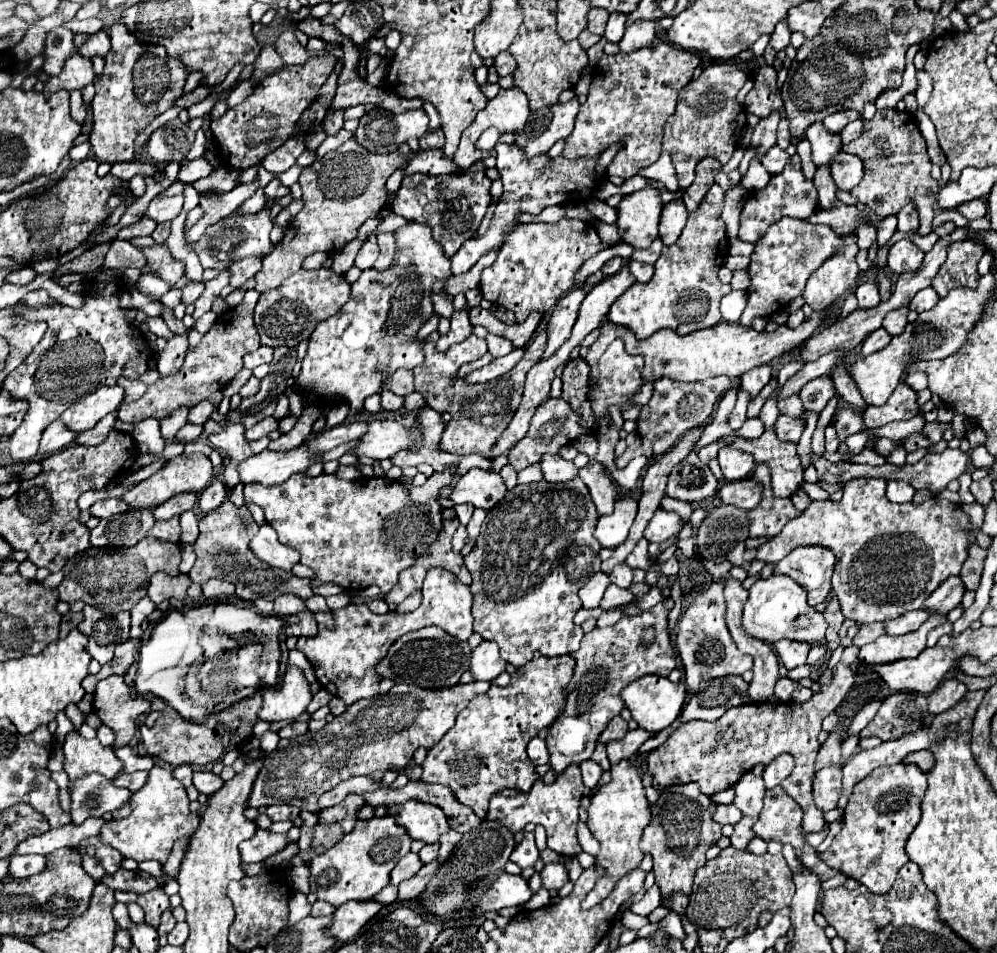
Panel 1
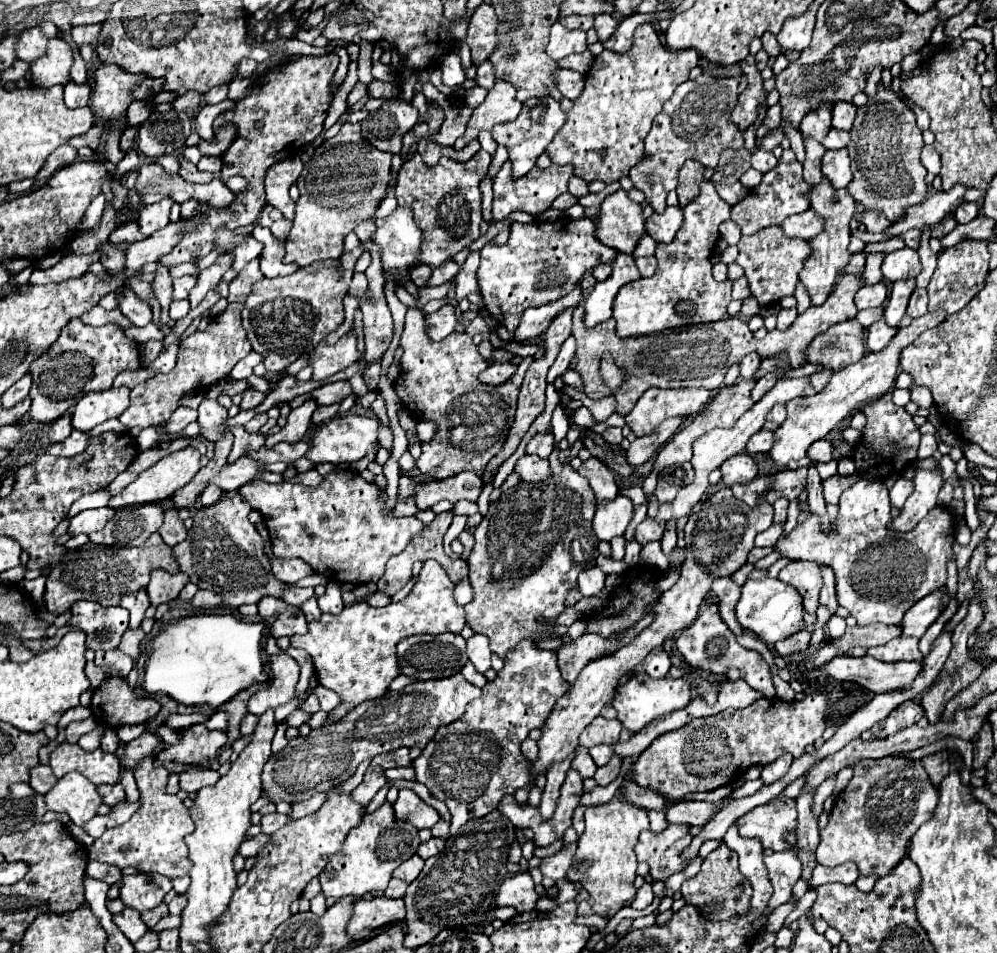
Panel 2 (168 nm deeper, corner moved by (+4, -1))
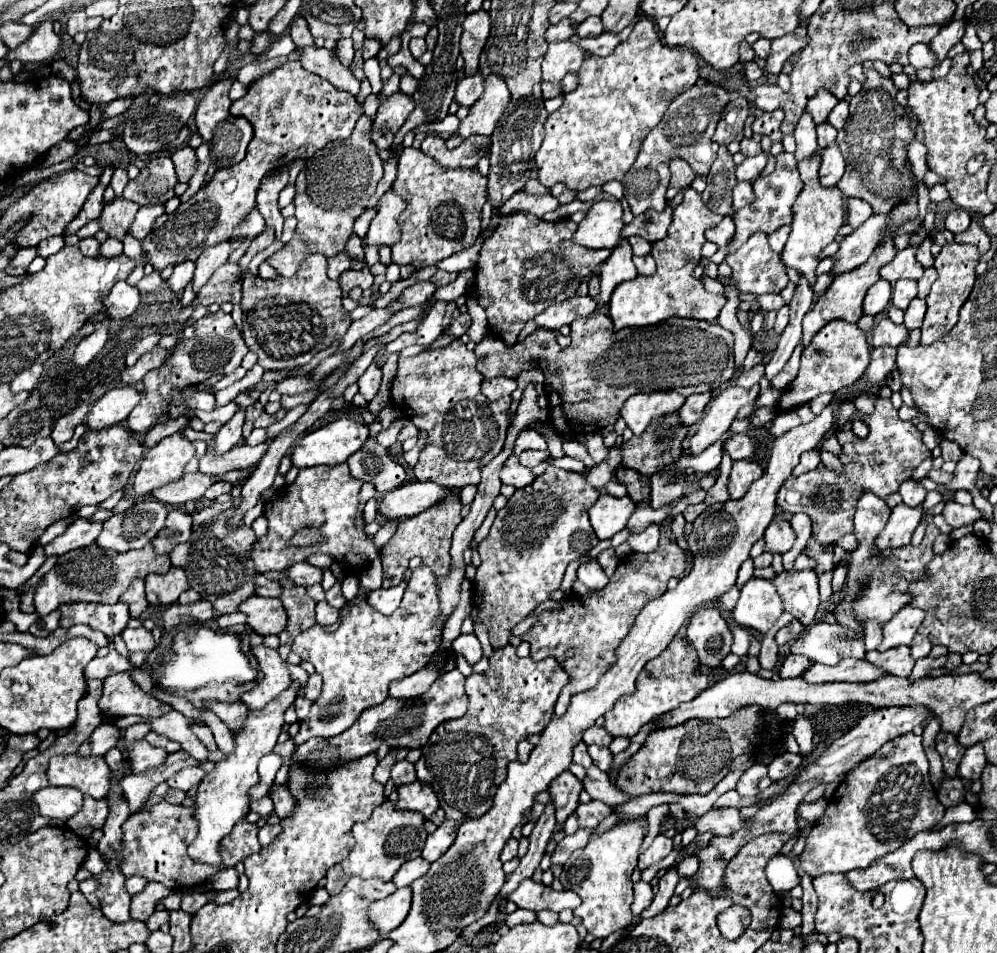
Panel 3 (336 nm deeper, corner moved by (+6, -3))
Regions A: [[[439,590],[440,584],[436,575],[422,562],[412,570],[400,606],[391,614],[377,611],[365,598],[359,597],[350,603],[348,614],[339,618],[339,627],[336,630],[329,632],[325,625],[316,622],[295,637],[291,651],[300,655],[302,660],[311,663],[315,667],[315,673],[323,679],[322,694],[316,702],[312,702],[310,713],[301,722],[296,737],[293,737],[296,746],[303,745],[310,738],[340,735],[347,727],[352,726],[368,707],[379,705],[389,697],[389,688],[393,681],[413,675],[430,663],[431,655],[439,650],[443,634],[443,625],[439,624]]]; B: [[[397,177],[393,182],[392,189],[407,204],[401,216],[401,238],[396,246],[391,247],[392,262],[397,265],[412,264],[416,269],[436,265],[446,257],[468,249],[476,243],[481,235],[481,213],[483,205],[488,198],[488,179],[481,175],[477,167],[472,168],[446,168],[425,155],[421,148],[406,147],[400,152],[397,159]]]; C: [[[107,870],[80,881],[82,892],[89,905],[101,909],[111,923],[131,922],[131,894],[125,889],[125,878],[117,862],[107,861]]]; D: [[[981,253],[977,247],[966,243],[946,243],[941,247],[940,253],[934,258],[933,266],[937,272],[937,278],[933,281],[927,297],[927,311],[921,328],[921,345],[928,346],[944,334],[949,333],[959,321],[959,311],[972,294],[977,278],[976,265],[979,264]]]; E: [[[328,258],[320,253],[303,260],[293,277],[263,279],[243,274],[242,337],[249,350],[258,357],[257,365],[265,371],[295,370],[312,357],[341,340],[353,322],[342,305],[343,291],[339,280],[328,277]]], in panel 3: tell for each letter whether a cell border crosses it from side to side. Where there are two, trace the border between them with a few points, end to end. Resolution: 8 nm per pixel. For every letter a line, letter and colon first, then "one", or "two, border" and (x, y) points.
A: one
B: one
C: two, border (97, 876), (100, 884), (96, 889), (96, 895), (101, 908)
D: one
E: one

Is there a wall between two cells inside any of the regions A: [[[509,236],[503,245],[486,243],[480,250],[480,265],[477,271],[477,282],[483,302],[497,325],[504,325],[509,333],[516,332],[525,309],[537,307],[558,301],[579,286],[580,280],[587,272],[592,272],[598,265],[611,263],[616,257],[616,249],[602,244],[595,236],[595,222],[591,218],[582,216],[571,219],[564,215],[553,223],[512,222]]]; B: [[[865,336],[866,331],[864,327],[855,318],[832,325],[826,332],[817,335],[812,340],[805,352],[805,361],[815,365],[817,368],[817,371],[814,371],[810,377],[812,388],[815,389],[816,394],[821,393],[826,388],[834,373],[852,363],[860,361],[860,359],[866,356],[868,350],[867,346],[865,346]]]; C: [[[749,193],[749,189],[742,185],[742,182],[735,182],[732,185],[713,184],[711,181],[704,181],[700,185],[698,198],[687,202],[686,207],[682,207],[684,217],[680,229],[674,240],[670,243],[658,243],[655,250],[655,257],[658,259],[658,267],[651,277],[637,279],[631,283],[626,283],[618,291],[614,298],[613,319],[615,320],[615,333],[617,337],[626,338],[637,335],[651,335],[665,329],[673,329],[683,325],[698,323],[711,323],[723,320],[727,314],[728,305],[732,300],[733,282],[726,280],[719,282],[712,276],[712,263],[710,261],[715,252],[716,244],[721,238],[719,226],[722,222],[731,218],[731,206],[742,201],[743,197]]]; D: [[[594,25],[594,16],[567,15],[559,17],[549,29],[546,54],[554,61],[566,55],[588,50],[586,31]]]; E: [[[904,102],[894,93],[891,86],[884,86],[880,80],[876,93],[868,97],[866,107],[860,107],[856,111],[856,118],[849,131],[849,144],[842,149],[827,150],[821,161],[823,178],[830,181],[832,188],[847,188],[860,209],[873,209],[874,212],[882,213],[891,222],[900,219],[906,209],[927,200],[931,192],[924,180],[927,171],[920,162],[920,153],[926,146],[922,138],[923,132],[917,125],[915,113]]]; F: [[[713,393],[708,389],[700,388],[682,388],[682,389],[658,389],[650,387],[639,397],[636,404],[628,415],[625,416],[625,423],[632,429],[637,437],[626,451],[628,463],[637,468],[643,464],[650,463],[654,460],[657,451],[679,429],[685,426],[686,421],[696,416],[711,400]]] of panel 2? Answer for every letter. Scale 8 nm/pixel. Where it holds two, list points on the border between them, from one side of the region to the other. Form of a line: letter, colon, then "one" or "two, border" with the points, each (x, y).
A: one
B: one
C: two, border (715, 184), (714, 188), (717, 194), (730, 206)
D: two, border (558, 20), (568, 29), (585, 31)
E: two, border (845, 147), (852, 171), (851, 179), (846, 185), (847, 187)
F: two, border (684, 420), (681, 417), (675, 416), (666, 418), (647, 435), (637, 438)

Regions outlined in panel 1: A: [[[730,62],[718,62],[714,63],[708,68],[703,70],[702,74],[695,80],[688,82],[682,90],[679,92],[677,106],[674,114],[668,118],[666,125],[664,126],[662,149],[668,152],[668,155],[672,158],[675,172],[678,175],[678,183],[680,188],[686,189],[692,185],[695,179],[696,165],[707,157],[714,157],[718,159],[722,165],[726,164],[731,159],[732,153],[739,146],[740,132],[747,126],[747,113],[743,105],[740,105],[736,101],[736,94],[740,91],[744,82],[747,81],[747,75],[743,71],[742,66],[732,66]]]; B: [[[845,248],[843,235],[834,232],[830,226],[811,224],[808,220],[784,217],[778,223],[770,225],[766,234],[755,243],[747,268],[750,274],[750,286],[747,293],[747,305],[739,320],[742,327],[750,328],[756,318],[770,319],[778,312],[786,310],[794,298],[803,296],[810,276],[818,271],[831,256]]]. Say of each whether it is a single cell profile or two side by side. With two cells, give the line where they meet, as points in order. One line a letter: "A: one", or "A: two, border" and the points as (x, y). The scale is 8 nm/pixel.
A: one
B: one

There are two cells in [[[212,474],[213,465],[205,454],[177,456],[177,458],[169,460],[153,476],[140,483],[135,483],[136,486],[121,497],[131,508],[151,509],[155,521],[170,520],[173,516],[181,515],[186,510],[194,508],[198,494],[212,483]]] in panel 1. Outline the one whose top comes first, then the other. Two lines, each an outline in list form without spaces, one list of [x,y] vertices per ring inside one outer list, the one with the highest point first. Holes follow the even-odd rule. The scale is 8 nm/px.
[[[194,453],[187,456],[177,456],[177,458],[169,460],[153,476],[142,480],[140,483],[135,483],[136,486],[124,493],[121,497],[131,508],[154,509],[160,506],[160,504],[166,503],[174,495],[182,493],[202,493],[212,483],[212,474],[213,465],[205,454]]]
[[[182,493],[172,496],[166,503],[151,509],[155,521],[170,520],[173,516],[181,515],[186,510],[192,510],[197,502],[197,493]]]

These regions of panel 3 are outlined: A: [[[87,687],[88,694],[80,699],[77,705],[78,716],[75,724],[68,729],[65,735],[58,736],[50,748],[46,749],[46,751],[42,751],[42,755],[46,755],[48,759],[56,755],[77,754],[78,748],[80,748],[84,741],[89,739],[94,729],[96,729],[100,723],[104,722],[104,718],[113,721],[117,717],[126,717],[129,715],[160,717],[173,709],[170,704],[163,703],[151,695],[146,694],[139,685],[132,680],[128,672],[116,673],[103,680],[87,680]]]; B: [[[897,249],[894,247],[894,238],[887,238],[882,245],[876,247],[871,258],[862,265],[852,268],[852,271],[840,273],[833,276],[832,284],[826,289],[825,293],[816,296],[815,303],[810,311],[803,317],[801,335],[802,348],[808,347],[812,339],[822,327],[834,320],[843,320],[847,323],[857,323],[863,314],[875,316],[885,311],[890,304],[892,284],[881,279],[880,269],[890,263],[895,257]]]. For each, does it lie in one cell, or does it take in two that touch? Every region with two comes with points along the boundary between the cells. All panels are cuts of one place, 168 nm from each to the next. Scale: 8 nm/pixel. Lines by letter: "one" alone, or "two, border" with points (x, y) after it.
A: two, border (103, 680), (100, 694), (97, 698), (97, 706), (103, 718)
B: two, border (880, 279), (878, 278), (863, 296), (863, 313)

